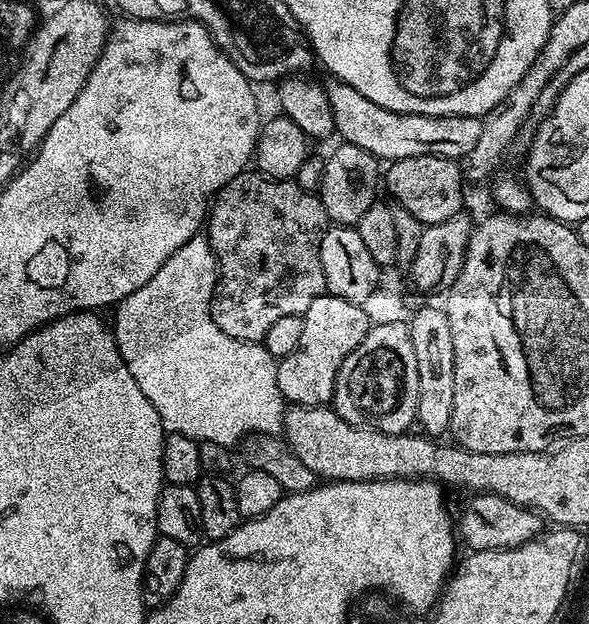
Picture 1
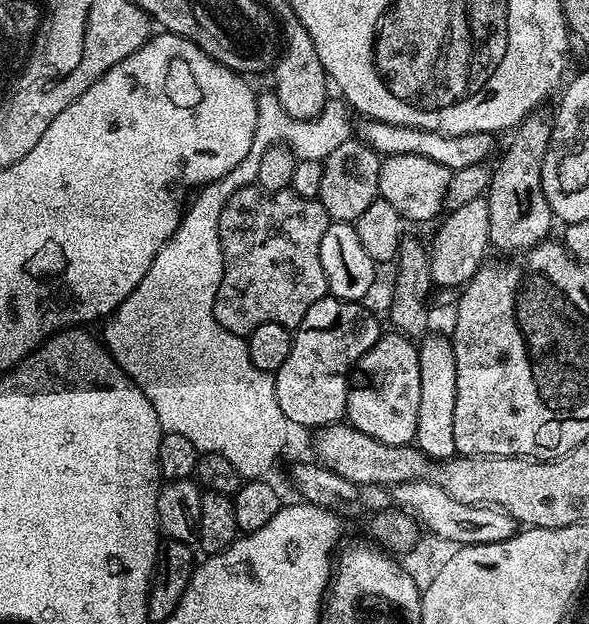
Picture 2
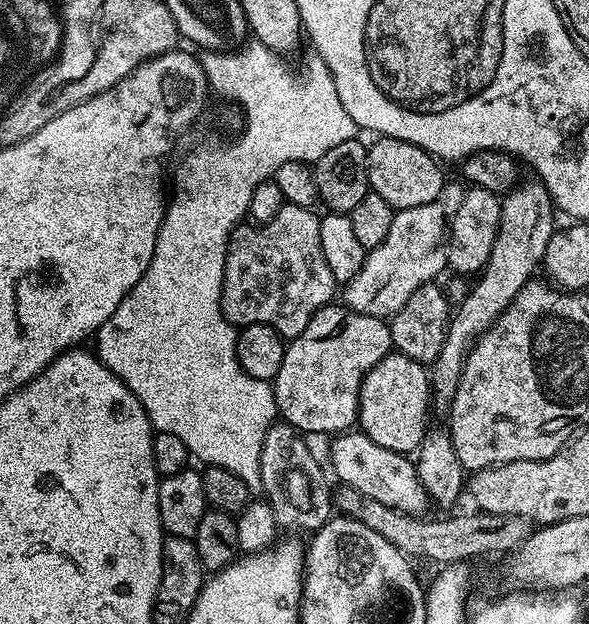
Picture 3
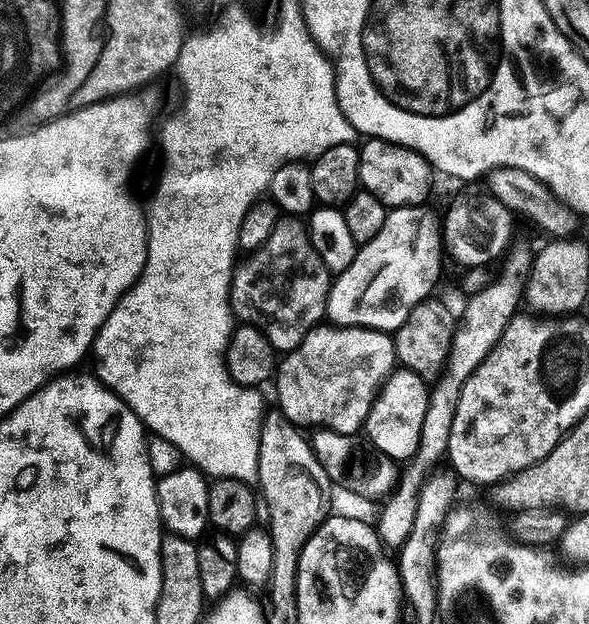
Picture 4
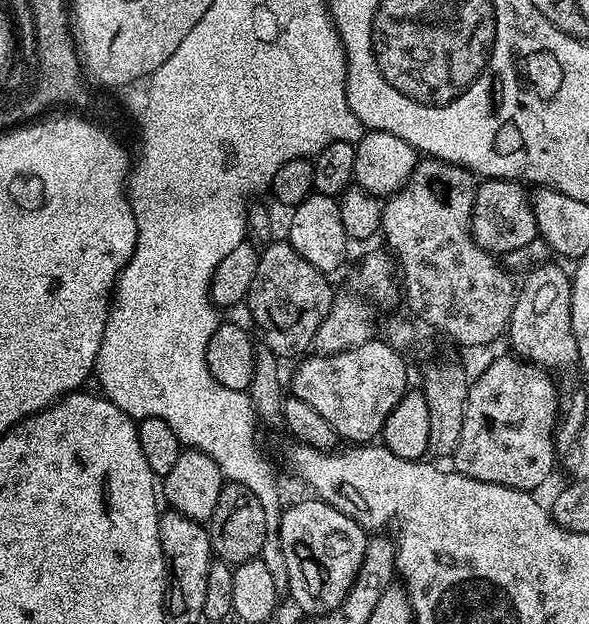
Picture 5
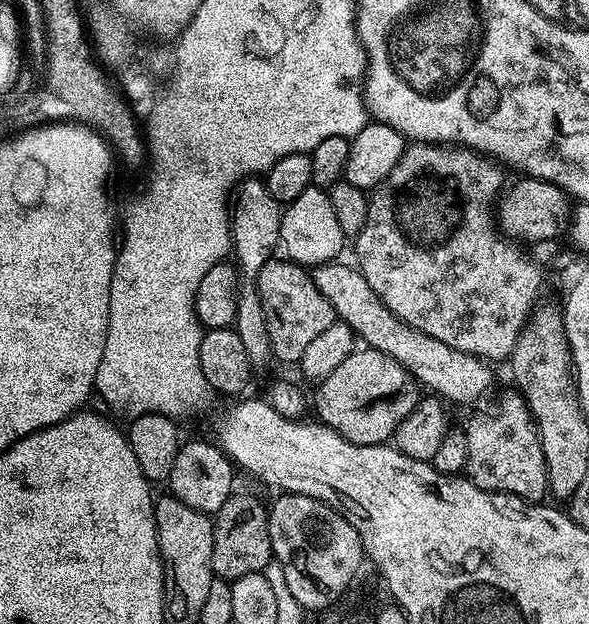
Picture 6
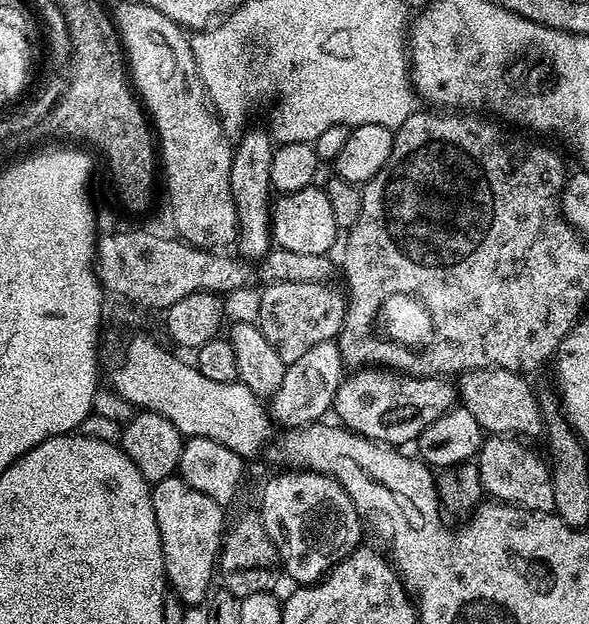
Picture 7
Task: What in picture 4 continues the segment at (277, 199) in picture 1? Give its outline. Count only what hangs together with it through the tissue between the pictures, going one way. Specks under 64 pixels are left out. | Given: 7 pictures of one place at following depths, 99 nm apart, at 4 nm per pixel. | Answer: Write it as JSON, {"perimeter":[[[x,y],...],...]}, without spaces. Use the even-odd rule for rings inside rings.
{"perimeter":[[[280,218],[264,244],[262,255],[264,273],[253,282],[252,289],[248,292],[248,304],[256,315],[255,327],[260,329],[260,333],[271,342],[277,353],[283,354],[298,347],[308,331],[325,319],[328,311],[328,292],[332,288],[334,276],[328,271],[322,258],[318,258],[318,250],[314,250],[310,242],[305,221],[300,218]]]}

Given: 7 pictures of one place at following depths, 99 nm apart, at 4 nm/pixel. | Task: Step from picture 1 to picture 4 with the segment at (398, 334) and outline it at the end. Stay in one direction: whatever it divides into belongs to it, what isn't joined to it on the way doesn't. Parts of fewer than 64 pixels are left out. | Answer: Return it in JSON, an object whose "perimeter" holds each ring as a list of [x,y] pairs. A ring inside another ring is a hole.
{"perimeter":[[[403,366],[397,367],[388,377],[384,387],[377,393],[368,421],[364,423],[363,431],[367,439],[371,440],[372,445],[382,450],[382,454],[386,454],[391,460],[409,461],[418,450],[429,395],[429,385],[419,374]]]}

